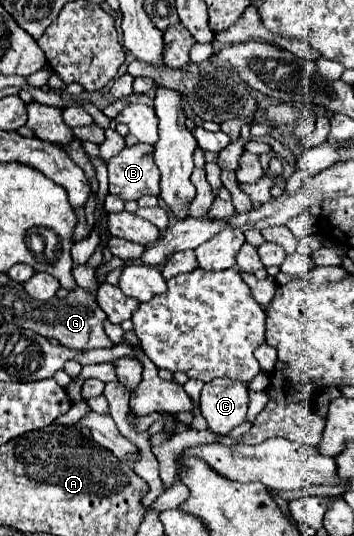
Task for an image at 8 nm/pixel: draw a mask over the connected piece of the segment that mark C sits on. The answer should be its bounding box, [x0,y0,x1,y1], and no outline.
[201,379,247,433]

